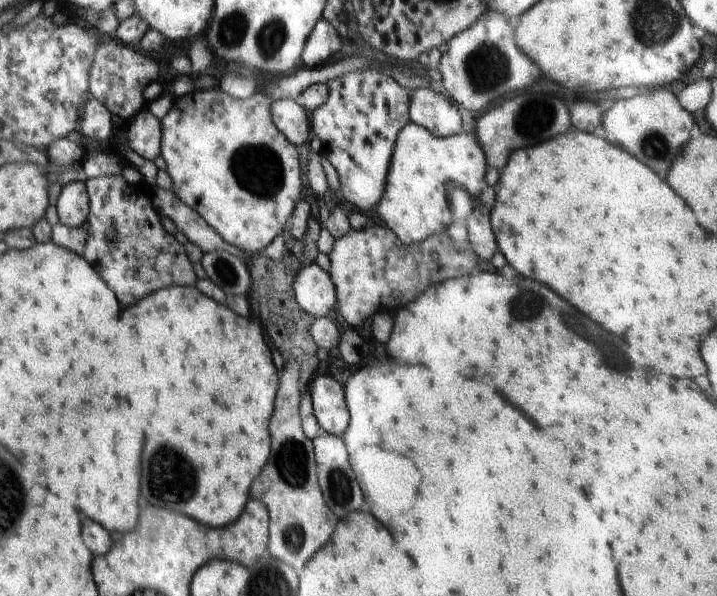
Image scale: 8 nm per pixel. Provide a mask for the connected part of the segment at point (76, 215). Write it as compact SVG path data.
M77 181L64 185L56 209L61 224L67 228L82 227L89 214L89 197L85 182Z

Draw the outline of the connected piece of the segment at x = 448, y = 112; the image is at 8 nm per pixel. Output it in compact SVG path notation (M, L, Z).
M418 88L409 96L411 123L426 128L436 137L450 137L462 132L461 115L446 96L431 88Z

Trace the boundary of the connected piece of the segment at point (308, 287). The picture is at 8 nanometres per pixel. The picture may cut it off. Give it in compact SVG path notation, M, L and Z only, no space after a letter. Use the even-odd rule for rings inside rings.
M316 263L303 267L296 274L293 288L299 307L314 318L326 317L337 304L330 276Z

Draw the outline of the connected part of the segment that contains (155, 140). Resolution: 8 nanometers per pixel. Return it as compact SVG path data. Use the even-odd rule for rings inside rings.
M147 109L137 113L125 126L128 145L142 158L154 161L161 152L161 123Z

